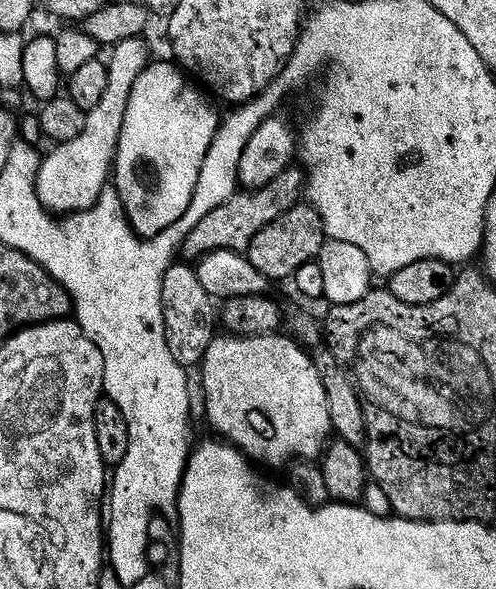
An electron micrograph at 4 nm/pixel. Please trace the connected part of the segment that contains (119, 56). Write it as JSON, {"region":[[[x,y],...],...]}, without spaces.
{"region":[[[141,37],[129,38],[114,45],[106,62],[108,88],[104,88],[100,104],[86,111],[84,132],[80,132],[80,136],[72,136],[72,140],[57,143],[53,147],[54,151],[41,159],[34,187],[42,205],[55,215],[65,216],[73,214],[75,210],[87,210],[96,196],[107,189],[114,165],[114,149],[120,136],[120,124],[128,104],[128,92],[148,61],[146,46],[142,41]]]}

